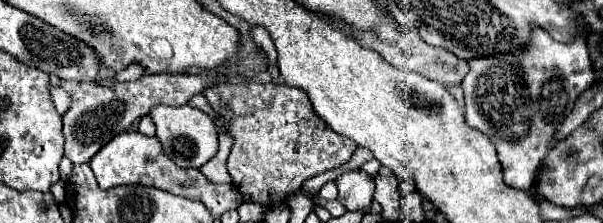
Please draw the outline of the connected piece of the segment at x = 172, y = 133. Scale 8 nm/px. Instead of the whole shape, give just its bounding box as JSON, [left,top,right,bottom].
[150,105,218,169]

